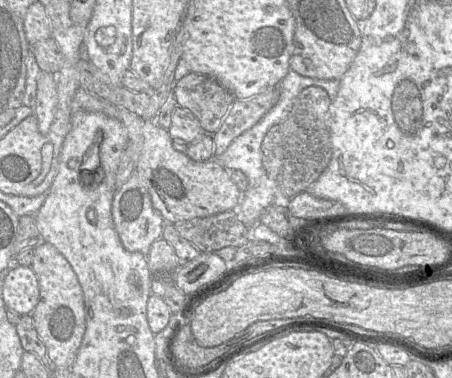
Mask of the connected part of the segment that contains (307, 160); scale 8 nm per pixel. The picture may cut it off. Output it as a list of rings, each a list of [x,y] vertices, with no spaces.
[[[317,86],[307,87],[295,99],[287,118],[265,135],[261,145],[262,163],[277,187],[278,200],[289,201],[307,191],[329,165],[332,158],[330,104],[325,90]]]

